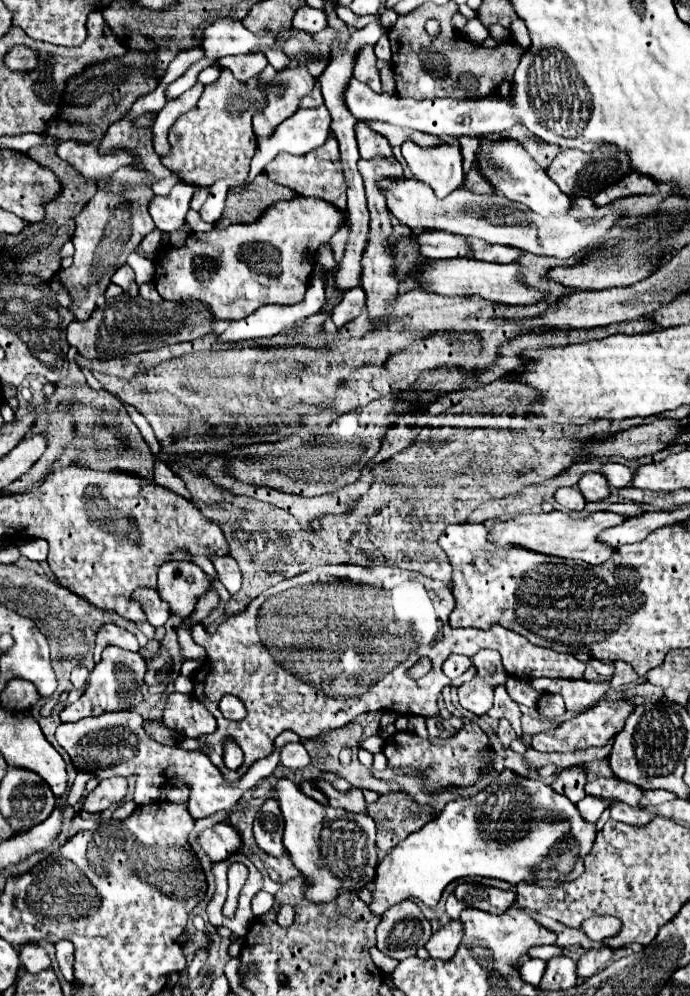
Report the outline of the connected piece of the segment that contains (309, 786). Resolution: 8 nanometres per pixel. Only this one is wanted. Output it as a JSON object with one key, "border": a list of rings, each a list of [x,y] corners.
{"border":[[[303,780],[301,782],[301,790],[307,794],[307,796],[311,796],[311,798],[315,798],[317,802],[321,802],[321,804],[327,804],[327,796],[313,784],[313,780]]]}

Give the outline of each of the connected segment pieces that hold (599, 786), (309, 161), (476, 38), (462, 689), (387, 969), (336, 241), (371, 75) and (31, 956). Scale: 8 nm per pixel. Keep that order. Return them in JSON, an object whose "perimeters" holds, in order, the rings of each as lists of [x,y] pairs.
{"perimeters":[[[[599,776],[593,782],[585,784],[585,792],[591,794],[591,796],[599,796],[599,798],[621,800],[621,802],[625,802],[629,806],[639,806],[639,800],[643,798],[643,790],[641,788],[621,780],[617,776],[611,776],[611,778]]],[[[329,136],[329,140],[317,148],[315,152],[309,152],[305,156],[293,156],[287,152],[279,152],[267,166],[265,166],[265,174],[283,186],[293,188],[295,192],[299,192],[301,196],[317,196],[321,200],[327,200],[331,204],[337,204],[343,212],[345,212],[345,190],[347,184],[343,180],[343,170],[341,170],[341,160],[339,160],[339,148],[337,148],[337,140],[335,136]]],[[[469,20],[469,22],[465,24],[465,28],[461,30],[461,34],[463,34],[463,38],[465,38],[467,42],[481,44],[481,42],[489,36],[489,30],[487,30],[479,20]]],[[[481,650],[473,656],[477,676],[469,682],[459,686],[459,704],[477,714],[483,716],[493,706],[493,688],[507,682],[507,674],[501,668],[501,656],[493,650]]],[[[373,948],[371,950],[371,958],[373,958],[373,962],[383,970],[383,974],[391,974],[391,970],[397,966],[397,962],[393,960],[393,958],[389,958],[389,956],[385,956],[381,950],[377,950],[377,948]]],[[[347,226],[341,228],[341,232],[337,232],[337,234],[333,236],[333,240],[329,242],[331,248],[333,248],[333,256],[335,256],[335,260],[339,260],[339,262],[341,262],[341,252],[345,250],[345,236],[349,236]]],[[[363,46],[359,52],[357,52],[357,58],[355,58],[355,78],[369,84],[369,88],[373,92],[381,92],[381,80],[379,80],[379,70],[375,66],[377,58],[375,58],[375,52],[373,52],[373,46]]],[[[27,944],[19,950],[19,956],[21,956],[21,962],[25,966],[27,972],[31,974],[37,974],[37,972],[43,972],[45,968],[51,966],[51,960],[49,960],[49,954],[41,948],[41,946],[35,946],[35,944]]]]}

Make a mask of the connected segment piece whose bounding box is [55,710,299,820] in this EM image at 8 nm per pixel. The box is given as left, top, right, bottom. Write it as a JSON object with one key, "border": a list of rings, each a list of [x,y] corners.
{"border":[[[133,710],[105,712],[101,716],[83,718],[75,724],[65,724],[65,722],[59,724],[55,738],[67,750],[67,754],[71,756],[77,770],[95,772],[95,776],[99,776],[99,778],[137,774],[139,782],[135,786],[135,798],[133,798],[135,804],[157,802],[159,786],[163,786],[171,778],[185,780],[193,788],[187,808],[195,820],[207,818],[219,810],[231,810],[235,806],[235,802],[243,796],[245,790],[249,790],[251,786],[257,786],[259,782],[263,782],[265,778],[269,778],[273,774],[273,770],[279,764],[281,748],[289,742],[299,742],[299,736],[295,732],[291,732],[291,730],[281,732],[275,738],[275,748],[273,748],[271,756],[257,760],[237,784],[225,784],[225,780],[221,780],[221,772],[211,764],[211,760],[203,752],[159,744],[145,734],[141,724],[143,724],[143,718]]]}

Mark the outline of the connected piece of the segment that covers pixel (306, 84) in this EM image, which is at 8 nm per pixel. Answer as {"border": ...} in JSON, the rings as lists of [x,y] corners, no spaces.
{"border":[[[287,68],[277,72],[275,86],[267,92],[265,110],[253,116],[253,130],[257,138],[273,136],[275,128],[293,116],[299,108],[299,100],[315,86],[315,78],[305,68]]]}

